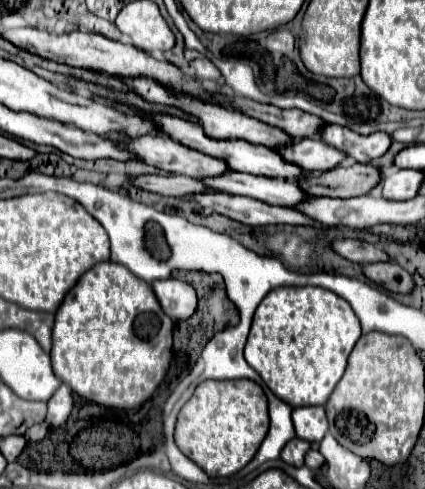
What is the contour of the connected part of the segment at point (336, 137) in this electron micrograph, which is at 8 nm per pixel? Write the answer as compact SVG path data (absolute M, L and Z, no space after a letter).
M323 125L319 139L357 159L359 163L371 163L373 159L381 157L391 145L391 137L387 133L371 133L363 137L341 125Z

